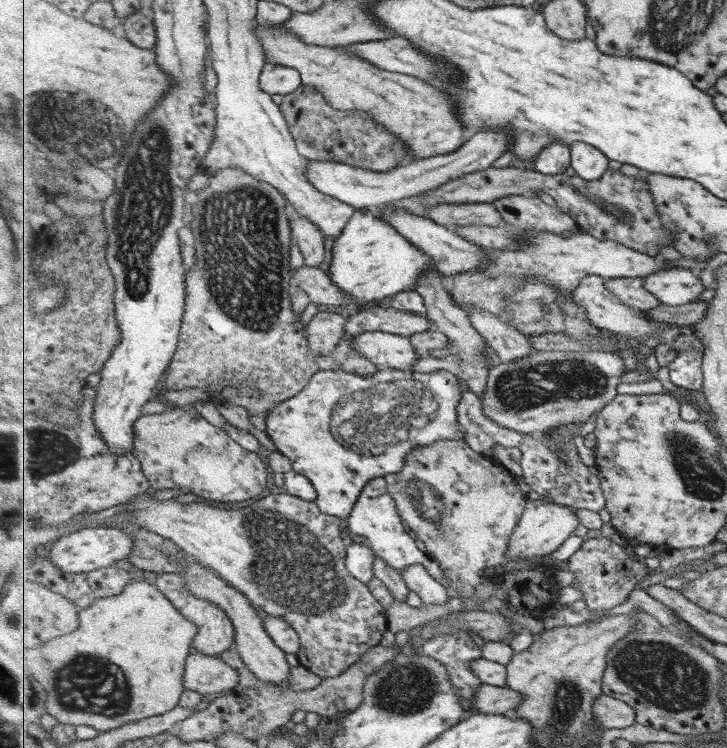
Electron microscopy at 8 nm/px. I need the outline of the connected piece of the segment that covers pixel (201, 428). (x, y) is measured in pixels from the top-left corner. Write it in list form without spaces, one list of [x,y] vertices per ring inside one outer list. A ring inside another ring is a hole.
[[[178,407],[152,415],[142,415],[136,420],[134,455],[141,461],[145,476],[152,484],[151,490],[180,490],[181,494],[193,494],[205,500],[224,503],[243,503],[255,498],[267,489],[269,467],[259,452],[249,452],[239,446],[223,428],[213,426],[201,414],[191,408]]]

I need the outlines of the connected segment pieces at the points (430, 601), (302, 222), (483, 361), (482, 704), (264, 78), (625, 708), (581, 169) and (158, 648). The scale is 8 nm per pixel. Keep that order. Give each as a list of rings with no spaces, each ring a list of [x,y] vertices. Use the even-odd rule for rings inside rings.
[[[411,565],[401,570],[406,585],[415,592],[425,605],[444,605],[449,587],[439,582],[423,565]]]
[[[290,211],[289,217],[295,218],[293,220],[293,241],[302,252],[304,264],[312,266],[311,268],[319,268],[318,266],[325,262],[325,254],[327,254],[323,232],[311,220],[293,211]]]
[[[435,268],[425,272],[421,282],[417,284],[416,292],[423,295],[424,303],[428,308],[426,314],[428,319],[448,336],[450,348],[447,357],[443,359],[431,356],[423,357],[421,360],[417,360],[415,364],[411,364],[407,370],[422,373],[448,370],[462,378],[469,386],[469,390],[482,398],[482,394],[486,391],[488,385],[488,376],[491,370],[490,364],[488,364],[489,357],[487,357],[487,344],[484,336],[473,326],[468,312],[459,308],[452,294],[445,290],[443,275]]]
[[[483,684],[477,688],[477,696],[471,703],[468,702],[470,710],[473,714],[499,714],[506,715],[525,702],[525,697],[521,692],[511,690],[508,686],[497,687]]]
[[[268,63],[261,73],[260,87],[269,94],[288,95],[295,92],[304,81],[296,68]]]
[[[603,694],[593,708],[594,720],[601,728],[624,729],[637,723],[637,711],[620,699]]]
[[[574,142],[571,149],[572,168],[585,180],[599,180],[611,164],[605,153],[586,142]]]
[[[134,579],[131,581],[121,594],[117,596],[108,596],[107,598],[98,598],[91,606],[82,609],[80,614],[81,628],[75,630],[73,634],[69,633],[59,638],[54,638],[49,644],[44,644],[29,651],[19,650],[13,652],[15,660],[24,665],[27,661],[31,664],[32,673],[39,682],[43,682],[43,688],[47,692],[47,712],[57,719],[61,724],[72,726],[93,726],[100,732],[109,732],[119,730],[121,726],[125,727],[137,721],[161,716],[180,705],[181,698],[185,692],[184,676],[186,664],[191,655],[191,644],[196,640],[199,634],[199,627],[196,622],[187,618],[181,611],[161,592],[157,585],[149,584],[144,579]]]

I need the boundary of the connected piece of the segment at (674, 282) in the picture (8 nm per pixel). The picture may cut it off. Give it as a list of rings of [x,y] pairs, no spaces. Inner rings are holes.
[[[678,267],[649,274],[644,280],[645,287],[656,294],[660,302],[669,306],[689,304],[697,300],[705,290],[696,272]]]

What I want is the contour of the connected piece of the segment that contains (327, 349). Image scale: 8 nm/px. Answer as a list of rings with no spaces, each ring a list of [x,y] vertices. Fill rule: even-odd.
[[[337,309],[319,310],[307,325],[307,337],[313,353],[334,355],[337,345],[346,334],[346,322]]]

